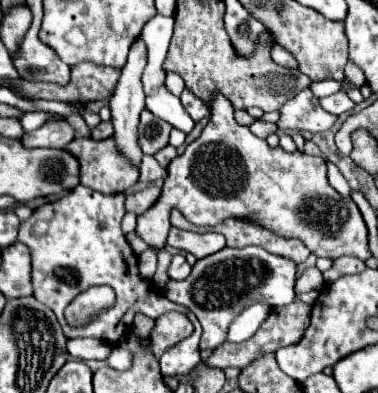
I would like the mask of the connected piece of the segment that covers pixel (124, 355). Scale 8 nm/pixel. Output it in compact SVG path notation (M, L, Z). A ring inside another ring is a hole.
M114 347L112 349L112 353L110 353L110 357L106 359L106 363L110 365L110 367L114 367L114 369L128 369L130 367L130 361L132 361L132 355L130 355L130 351L126 351L126 349L122 349L122 347Z

